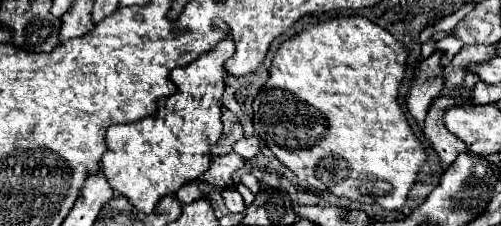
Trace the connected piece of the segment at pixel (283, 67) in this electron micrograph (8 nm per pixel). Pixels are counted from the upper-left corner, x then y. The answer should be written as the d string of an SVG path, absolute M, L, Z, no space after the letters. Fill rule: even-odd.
M362 16L332 18L332 20L326 20L322 24L308 26L300 34L296 34L296 36L288 38L286 42L282 42L282 46L278 48L278 52L276 52L276 56L272 60L270 78L264 84L264 90L260 90L258 96L254 98L254 128L256 128L256 134L268 144L268 148L274 152L274 156L284 166L288 166L302 182L310 184L312 188L322 190L322 192L330 192L330 194L334 194L338 198L346 198L346 200L352 200L352 202L380 204L386 210L402 208L410 188L418 180L420 168L424 166L424 162L428 158L428 154L424 150L424 144L412 132L412 128L410 128L410 124L406 120L406 114L404 114L404 110L400 108L400 102L398 102L398 88L400 88L400 84L404 80L408 54L410 54L408 48L404 44L400 44L400 40L396 40L388 30L376 26L374 22L370 22L368 18L362 18Z

